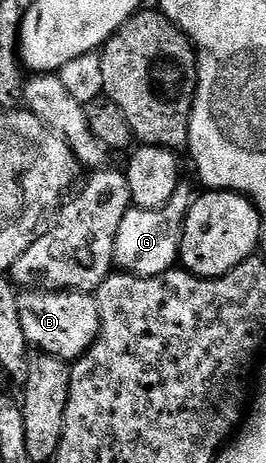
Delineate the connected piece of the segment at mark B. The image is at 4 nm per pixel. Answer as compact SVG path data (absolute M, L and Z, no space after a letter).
M28 289L21 292L18 299L18 319L22 319L22 331L26 331L26 339L33 350L49 353L69 363L78 360L100 334L100 312L96 298L91 293Z

